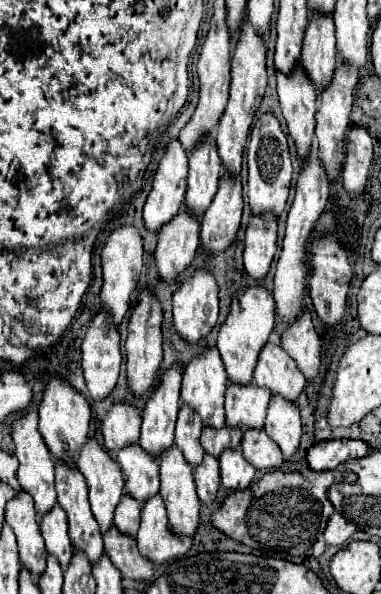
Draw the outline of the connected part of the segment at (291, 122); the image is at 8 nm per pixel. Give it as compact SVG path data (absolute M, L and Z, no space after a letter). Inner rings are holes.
M297 66L291 76L277 72L277 94L283 116L287 120L289 136L293 138L297 148L297 156L301 162L305 162L313 152L315 112L317 112L315 88L307 78L305 70Z

